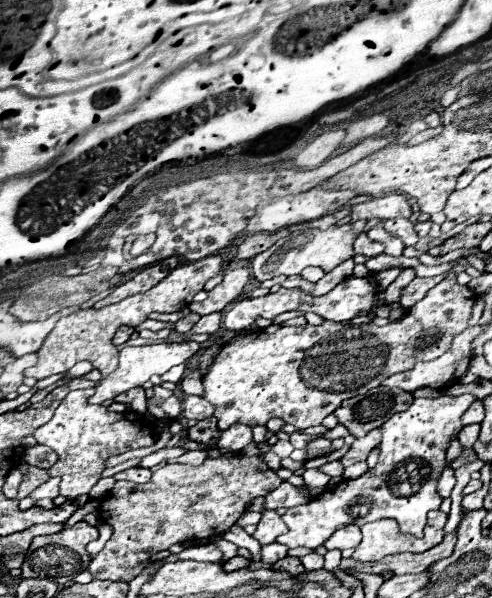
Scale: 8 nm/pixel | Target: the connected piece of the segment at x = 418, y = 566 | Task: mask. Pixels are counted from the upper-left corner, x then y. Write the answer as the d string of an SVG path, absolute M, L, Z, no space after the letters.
M448 532L438 546L434 546L422 554L400 552L400 554L392 554L392 556L386 556L376 562L356 562L354 558L344 558L340 568L342 570L344 568L360 570L360 572L368 572L368 574L380 574L384 570L392 570L392 572L396 572L396 576L420 574L420 572L428 570L434 562L450 556L454 550L454 544L456 544L456 532Z

